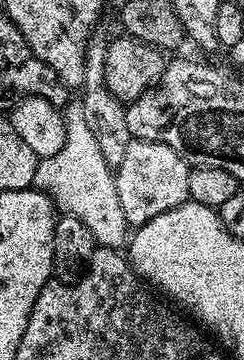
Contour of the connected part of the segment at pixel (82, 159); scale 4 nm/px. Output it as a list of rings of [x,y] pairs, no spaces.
[[[68,101],[63,110],[63,119],[66,130],[65,144],[61,146],[61,152],[57,152],[57,156],[39,160],[34,189],[51,195],[56,211],[83,221],[100,247],[122,247],[128,241],[129,227],[125,212],[121,208],[121,200],[117,196],[115,170],[105,164],[105,155],[97,145],[89,124],[85,124],[82,101]]]

